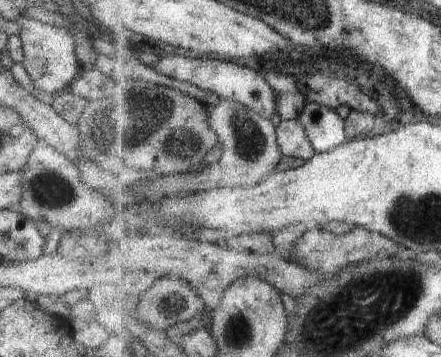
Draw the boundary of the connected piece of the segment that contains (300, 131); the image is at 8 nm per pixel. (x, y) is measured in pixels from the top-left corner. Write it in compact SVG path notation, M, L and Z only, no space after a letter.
M299 119L292 121L283 120L277 127L279 146L284 156L310 161L316 154L304 123Z

